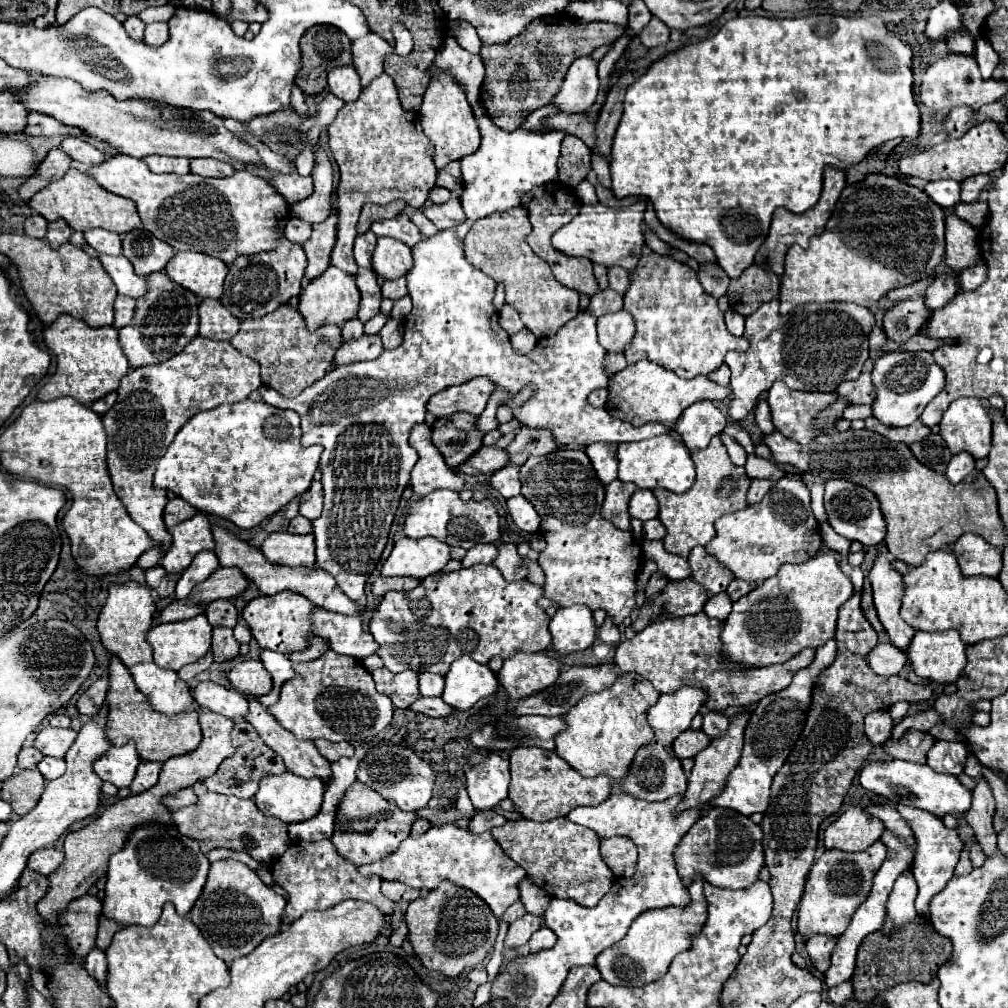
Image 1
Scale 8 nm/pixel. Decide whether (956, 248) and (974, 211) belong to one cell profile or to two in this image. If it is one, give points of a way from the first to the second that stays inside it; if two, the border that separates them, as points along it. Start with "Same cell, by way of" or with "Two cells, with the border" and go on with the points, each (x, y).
Two cells, with the border (955, 213), (965, 222), (969, 222), (979, 232)

